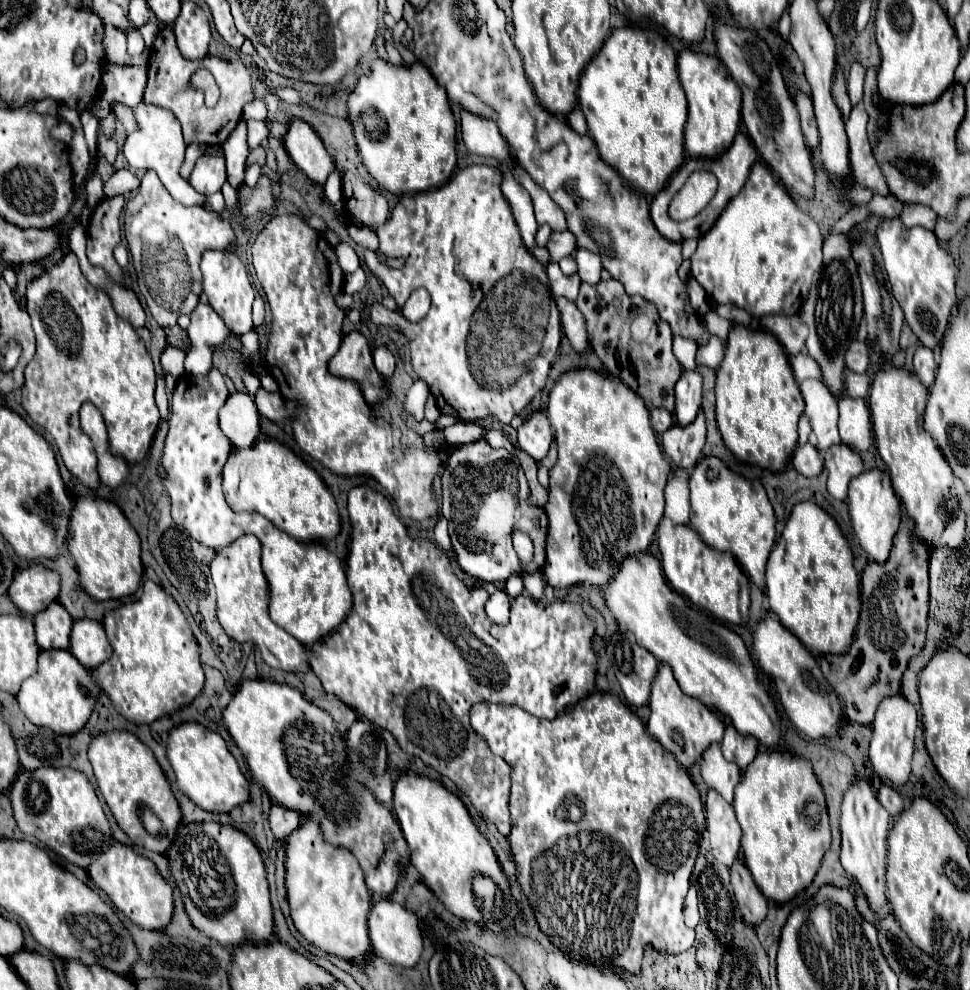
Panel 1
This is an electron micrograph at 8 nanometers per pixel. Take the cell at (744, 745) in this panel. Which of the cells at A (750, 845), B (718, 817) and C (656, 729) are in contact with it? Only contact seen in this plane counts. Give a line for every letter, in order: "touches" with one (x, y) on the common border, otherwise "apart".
A: touches (750, 762)
B: apart
C: touches (723, 733)

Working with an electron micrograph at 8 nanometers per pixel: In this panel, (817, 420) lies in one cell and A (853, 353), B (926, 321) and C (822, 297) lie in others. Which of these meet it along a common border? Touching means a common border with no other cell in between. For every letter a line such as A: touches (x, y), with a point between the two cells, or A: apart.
A: apart
B: apart
C: touches (828, 390)

